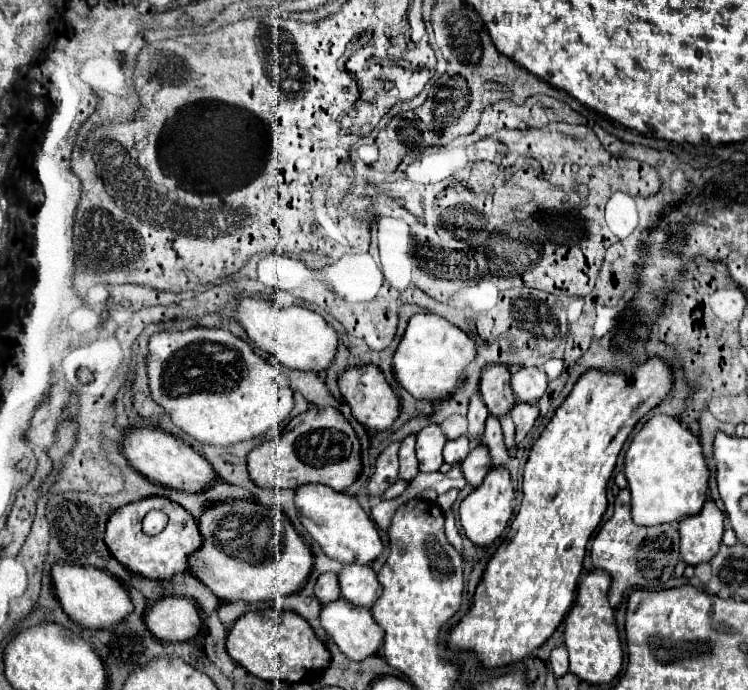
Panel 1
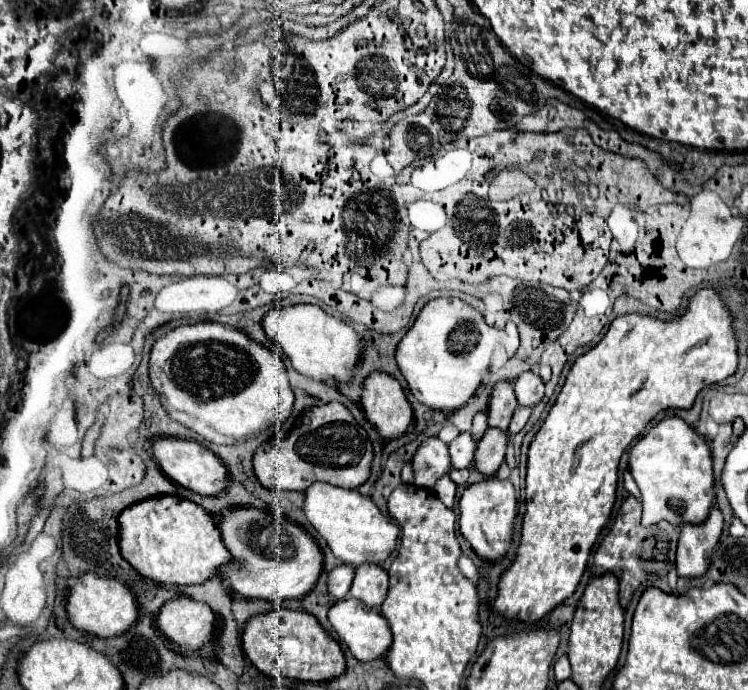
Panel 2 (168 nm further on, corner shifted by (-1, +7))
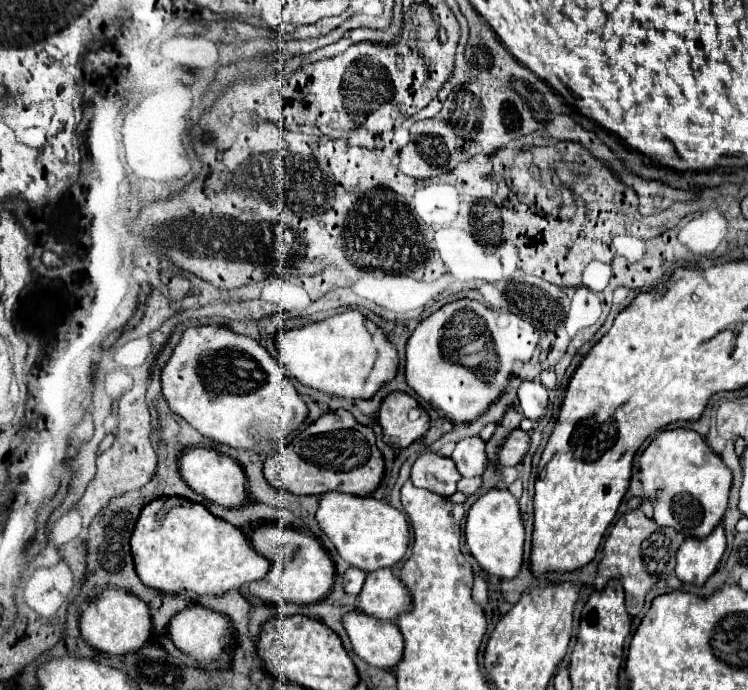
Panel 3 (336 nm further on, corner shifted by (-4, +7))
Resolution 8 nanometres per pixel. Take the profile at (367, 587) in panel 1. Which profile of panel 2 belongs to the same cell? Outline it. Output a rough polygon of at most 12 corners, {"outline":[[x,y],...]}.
{"outline":[[375,563],[355,569],[349,595],[377,609],[389,587],[387,571]]}

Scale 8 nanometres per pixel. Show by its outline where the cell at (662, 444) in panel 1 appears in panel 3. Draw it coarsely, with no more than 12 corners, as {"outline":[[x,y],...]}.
{"outline":[[690,429],[640,455],[654,521],[704,539],[720,523],[732,471]]}

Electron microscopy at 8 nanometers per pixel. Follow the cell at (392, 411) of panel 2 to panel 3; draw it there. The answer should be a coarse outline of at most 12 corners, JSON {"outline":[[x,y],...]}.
{"outline":[[408,393],[378,411],[384,441],[406,449],[424,437],[428,413]]}

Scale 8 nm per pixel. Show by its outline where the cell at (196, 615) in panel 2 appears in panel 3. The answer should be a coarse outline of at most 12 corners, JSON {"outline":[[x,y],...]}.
{"outline":[[190,605],[170,619],[174,645],[218,661],[232,641],[228,617]]}

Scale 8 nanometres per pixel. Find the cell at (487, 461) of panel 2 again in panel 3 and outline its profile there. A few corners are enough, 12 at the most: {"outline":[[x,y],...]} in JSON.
{"outline":[[516,429],[500,447],[500,467],[518,465],[530,435]]}

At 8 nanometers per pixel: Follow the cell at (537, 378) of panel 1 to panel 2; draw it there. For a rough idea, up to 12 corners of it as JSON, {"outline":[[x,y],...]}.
{"outline":[[537,373],[517,377],[519,405],[533,407],[543,399],[545,383]]}

